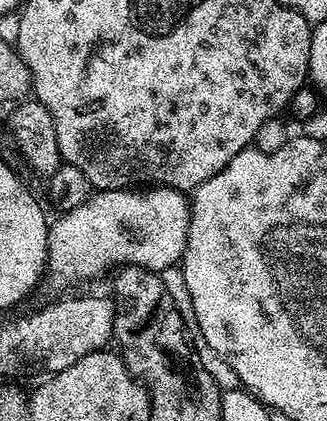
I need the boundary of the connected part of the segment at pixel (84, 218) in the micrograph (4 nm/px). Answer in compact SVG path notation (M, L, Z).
M100 189L92 192L81 207L58 216L45 233L45 281L55 289L67 289L82 281L95 281L124 265L139 265L152 271L178 266L187 249L191 207L188 198L177 189Z

